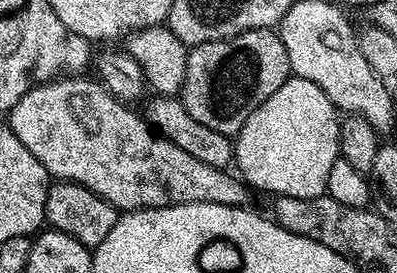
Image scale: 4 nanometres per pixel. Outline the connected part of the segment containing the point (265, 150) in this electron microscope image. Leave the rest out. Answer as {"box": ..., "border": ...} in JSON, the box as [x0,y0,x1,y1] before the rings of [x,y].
{"box":[234,76,340,197],"border":[[[292,76],[253,112],[253,116],[249,116],[249,120],[245,120],[239,133],[234,135],[234,169],[255,192],[264,190],[270,196],[324,197],[329,171],[340,158],[340,121],[340,111],[317,84]]]}

